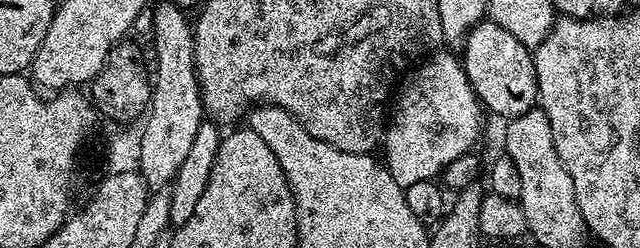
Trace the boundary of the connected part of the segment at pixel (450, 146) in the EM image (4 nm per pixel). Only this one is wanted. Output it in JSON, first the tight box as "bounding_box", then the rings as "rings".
{"bounding_box":[384,50,484,189],"rings":[[[449,50],[433,52],[421,60],[398,89],[398,103],[384,132],[384,162],[403,189],[433,180],[452,161],[469,154],[482,125],[484,111],[467,79],[461,60]]]}

